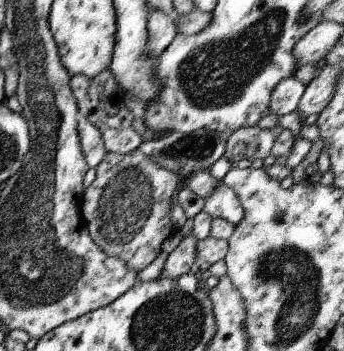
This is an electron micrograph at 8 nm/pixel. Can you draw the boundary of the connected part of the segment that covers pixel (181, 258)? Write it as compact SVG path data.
M193 231L183 237L177 247L167 255L163 269L159 273L159 281L161 279L177 279L181 275L187 275L189 269L193 267L193 261L197 259L197 239L193 235Z

